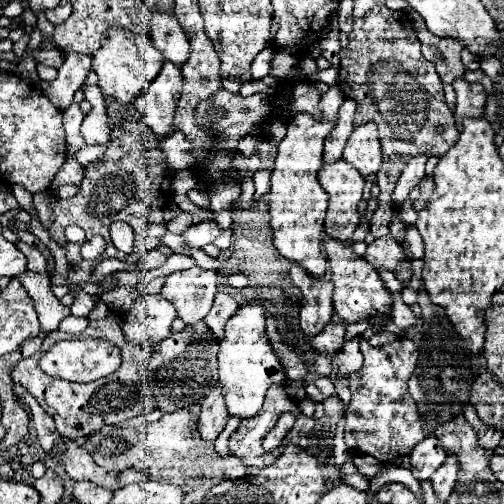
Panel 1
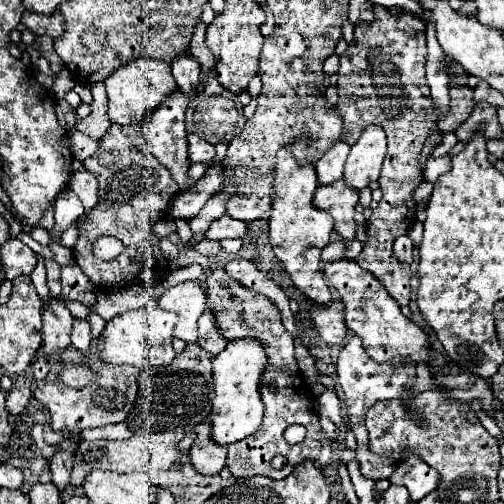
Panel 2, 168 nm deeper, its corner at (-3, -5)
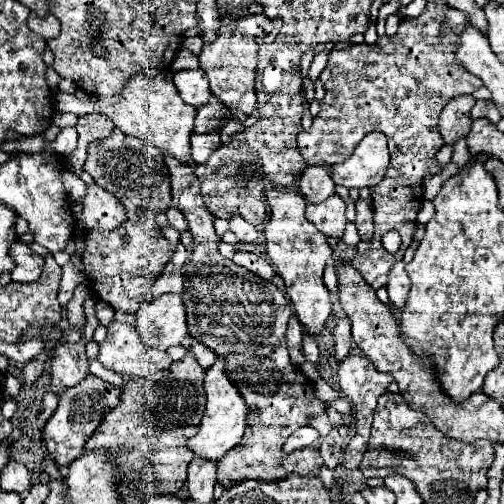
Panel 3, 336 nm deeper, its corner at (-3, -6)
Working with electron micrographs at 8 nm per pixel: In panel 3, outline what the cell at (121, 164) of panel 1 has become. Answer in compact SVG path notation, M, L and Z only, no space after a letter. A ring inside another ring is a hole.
M115 128L111 136L89 144L83 168L101 188L115 194L127 212L123 226L115 230L87 230L83 234L87 282L91 290L115 310L137 312L141 302L151 298L149 290L153 282L175 252L161 234L161 228L155 224L157 214L171 206L171 182L169 170L163 162L163 152L149 142L127 136Z

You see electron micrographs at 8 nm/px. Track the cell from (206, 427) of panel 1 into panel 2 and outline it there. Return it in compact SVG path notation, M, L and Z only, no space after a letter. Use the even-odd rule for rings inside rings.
M199 423L195 427L197 439L191 447L191 465L203 473L203 475L219 475L225 467L227 449L219 449L217 445L211 445L211 439L207 437L207 423Z

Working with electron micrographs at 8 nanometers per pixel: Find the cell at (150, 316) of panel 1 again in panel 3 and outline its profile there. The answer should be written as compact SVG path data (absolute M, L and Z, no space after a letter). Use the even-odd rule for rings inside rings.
M113 320L107 326L107 338L99 344L99 362L119 374L145 378L169 368L173 360L167 352L143 346L135 326Z

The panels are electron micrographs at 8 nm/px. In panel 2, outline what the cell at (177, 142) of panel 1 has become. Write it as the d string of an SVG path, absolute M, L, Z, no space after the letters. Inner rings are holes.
M191 133L187 139L189 139L189 159L191 159L191 163L197 163L197 161L207 163L207 161L213 159L215 147L213 147L211 143L203 141L201 137L197 137L197 135L193 135L193 133Z

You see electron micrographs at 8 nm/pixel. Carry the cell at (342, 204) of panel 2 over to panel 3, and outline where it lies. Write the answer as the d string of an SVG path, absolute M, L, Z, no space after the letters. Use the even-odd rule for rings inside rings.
M333 194L331 198L327 198L321 204L307 204L307 220L311 220L321 232L333 236L333 238L341 238L345 232L345 208L347 204Z

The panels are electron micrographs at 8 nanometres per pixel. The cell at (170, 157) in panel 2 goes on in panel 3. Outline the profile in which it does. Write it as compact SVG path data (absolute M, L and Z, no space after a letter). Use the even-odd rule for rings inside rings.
M165 154L165 164L171 172L173 206L185 214L189 232L195 240L195 258L187 262L189 274L185 274L183 290L189 334L207 348L215 350L217 356L227 360L227 374L249 406L243 440L235 450L229 450L217 462L217 482L227 488L249 478L277 482L289 472L317 474L321 466L319 444L321 438L329 434L331 422L327 418L325 404L315 396L313 384L301 374L299 368L293 366L289 358L285 342L285 330L291 316L289 302L273 282L265 282L257 274L237 266L217 252L219 236L213 228L213 214L209 214L209 210L203 206L199 180L193 172L195 166L183 164L171 154ZM301 426L317 428L321 438L315 440L313 446L283 458L281 448L285 440Z

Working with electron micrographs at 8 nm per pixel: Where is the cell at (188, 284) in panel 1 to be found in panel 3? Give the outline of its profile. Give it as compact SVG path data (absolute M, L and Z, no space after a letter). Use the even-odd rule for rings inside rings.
M163 294L143 302L137 310L137 328L147 346L167 350L187 336L187 312L181 294Z

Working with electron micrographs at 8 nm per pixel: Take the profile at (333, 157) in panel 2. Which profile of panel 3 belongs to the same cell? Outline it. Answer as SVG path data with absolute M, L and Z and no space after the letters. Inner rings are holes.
M319 164L319 166L309 166L299 184L299 192L313 204L323 202L331 194L335 194L335 182L331 178L331 166Z

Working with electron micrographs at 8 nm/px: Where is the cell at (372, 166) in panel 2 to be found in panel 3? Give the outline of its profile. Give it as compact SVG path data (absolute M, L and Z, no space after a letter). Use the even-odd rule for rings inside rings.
M381 132L367 134L359 146L341 162L333 166L333 180L345 188L371 188L377 186L389 166L387 138Z

